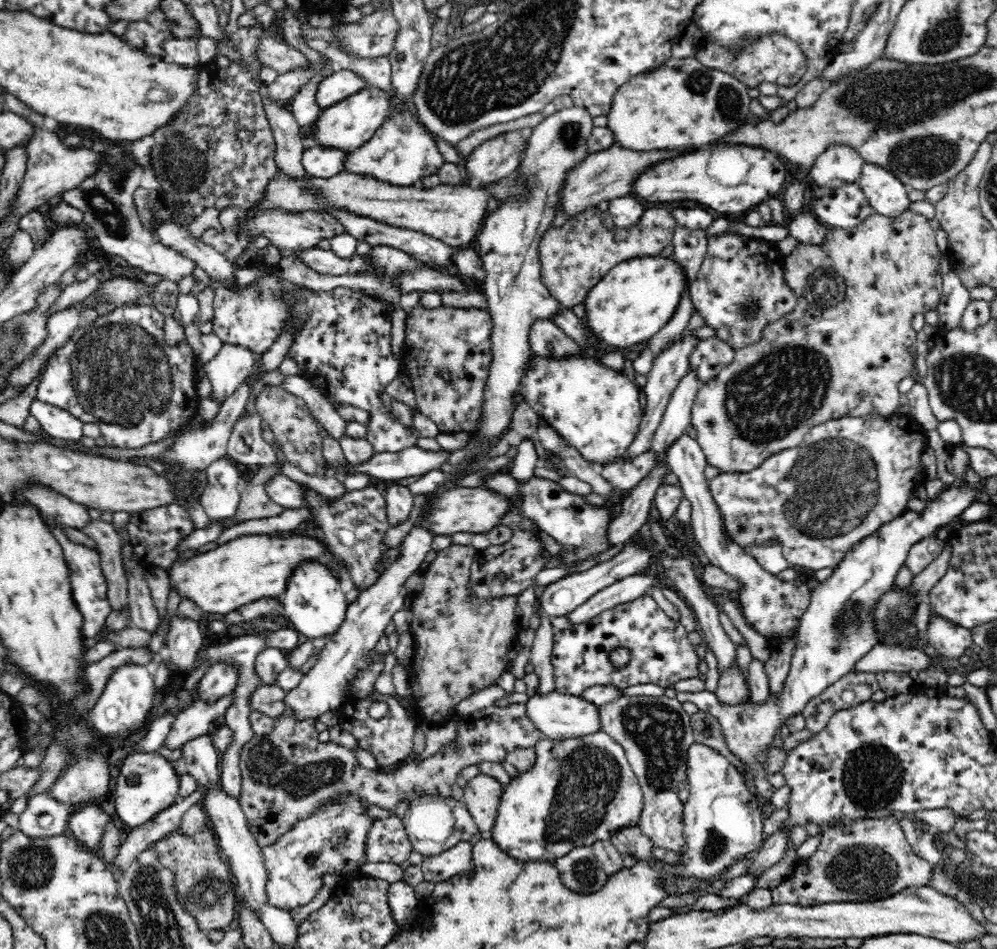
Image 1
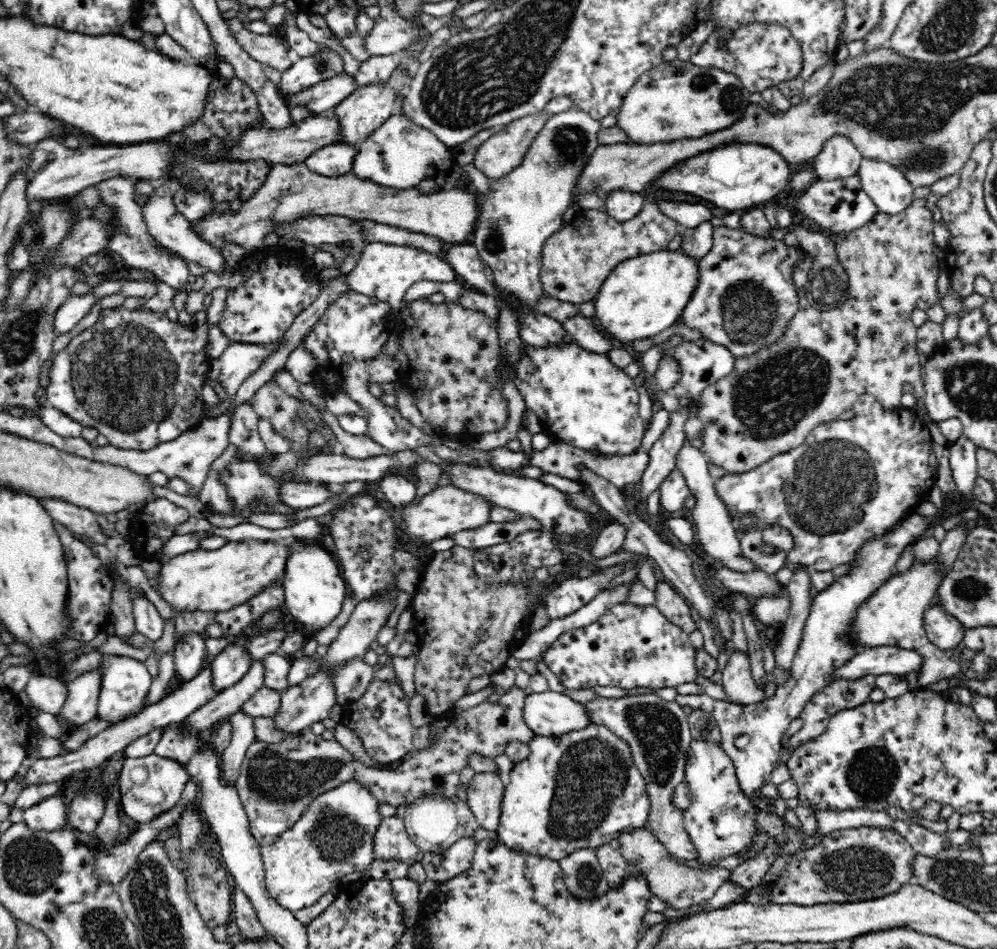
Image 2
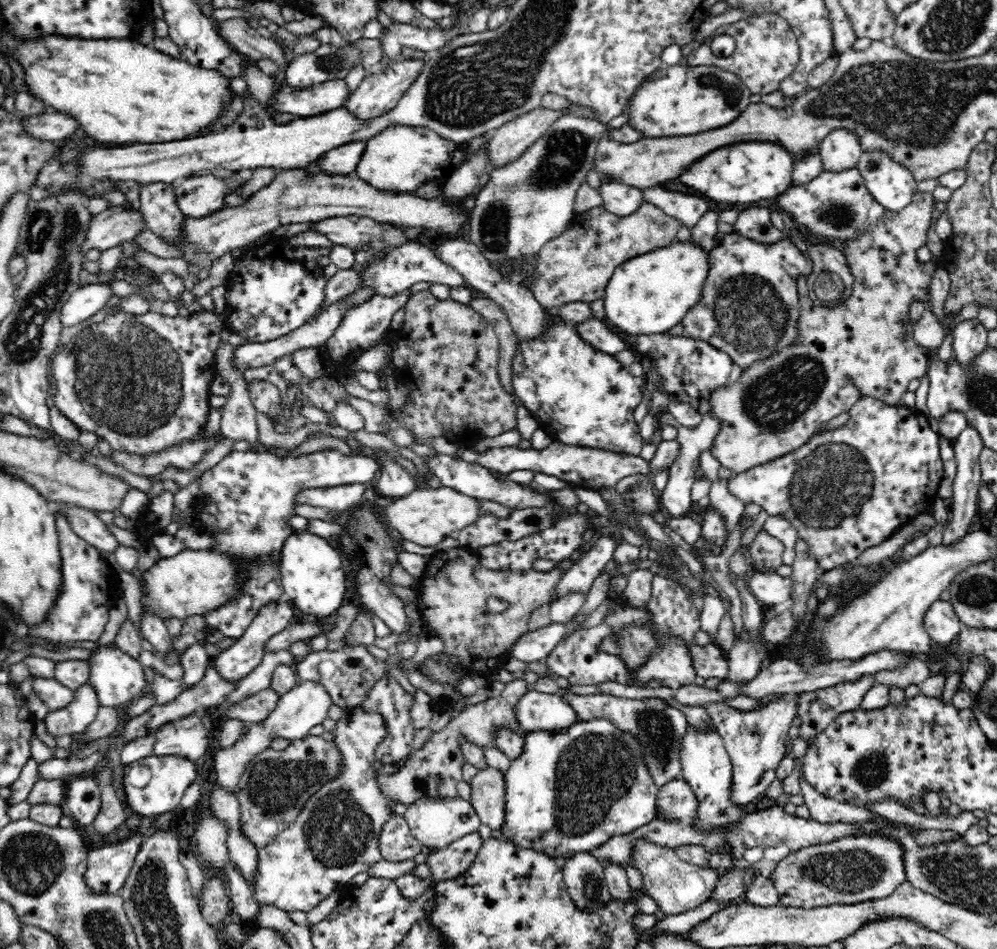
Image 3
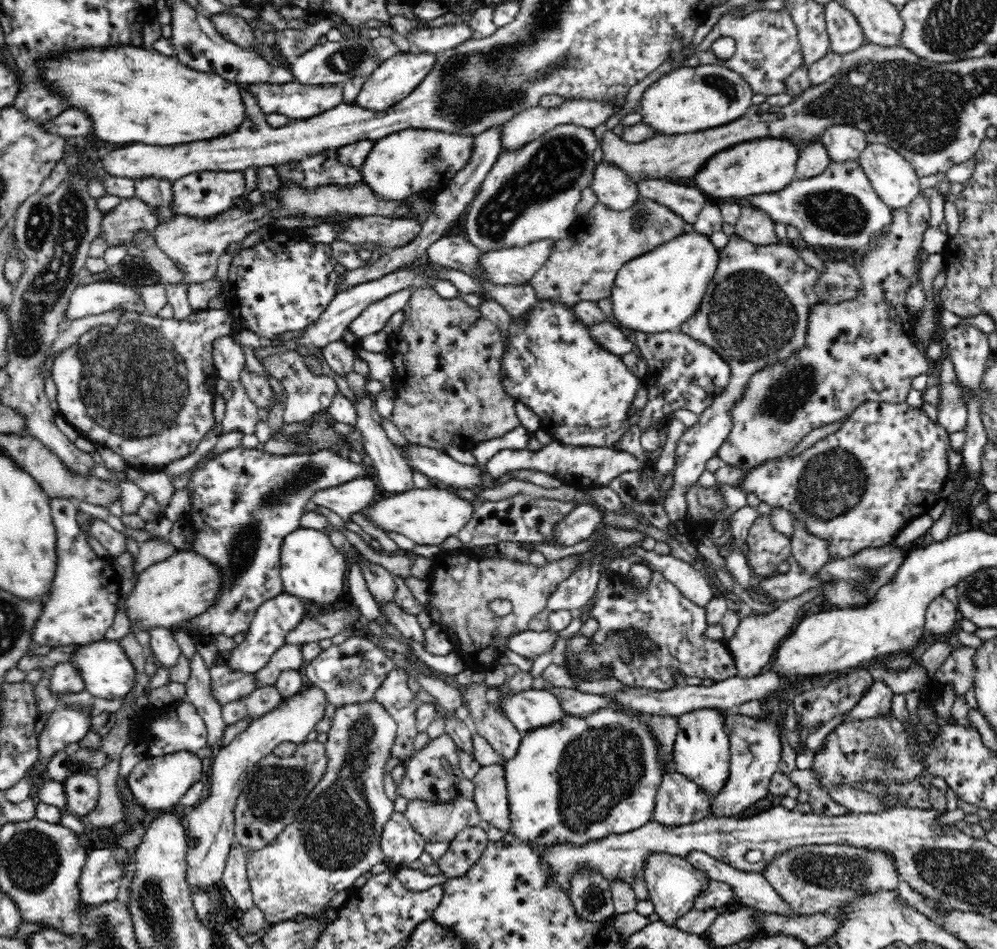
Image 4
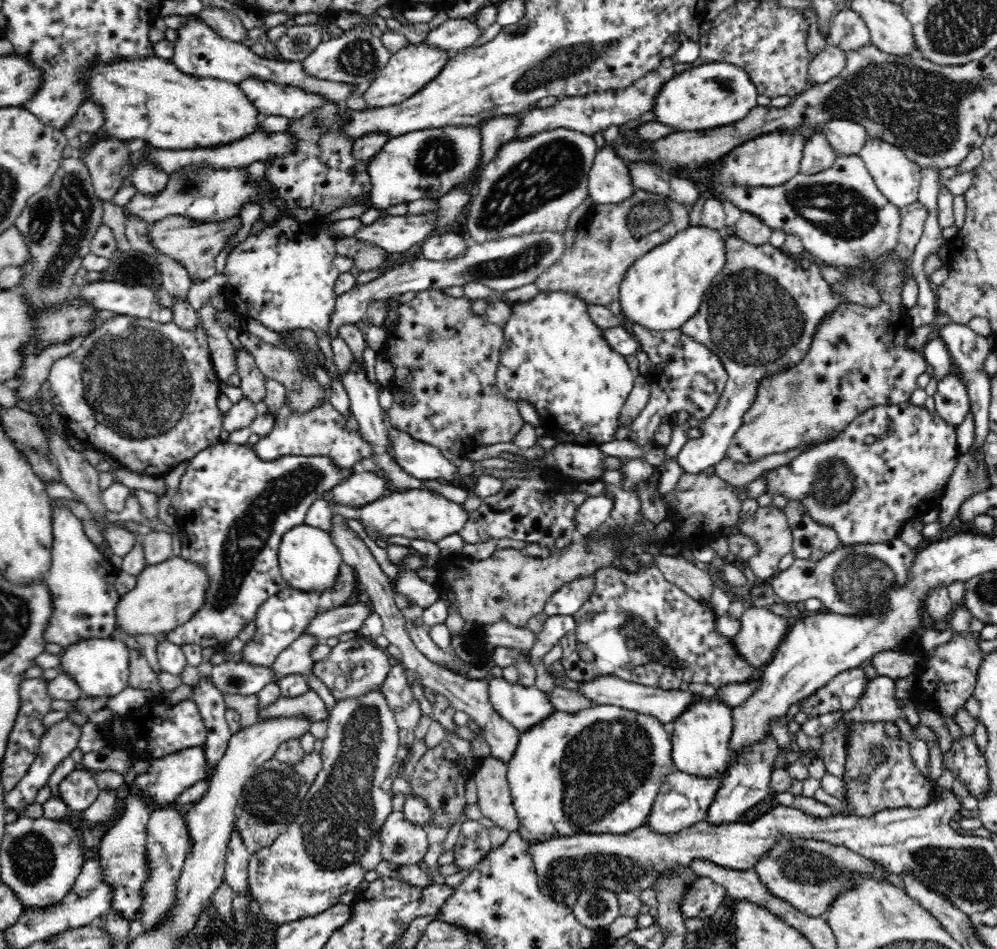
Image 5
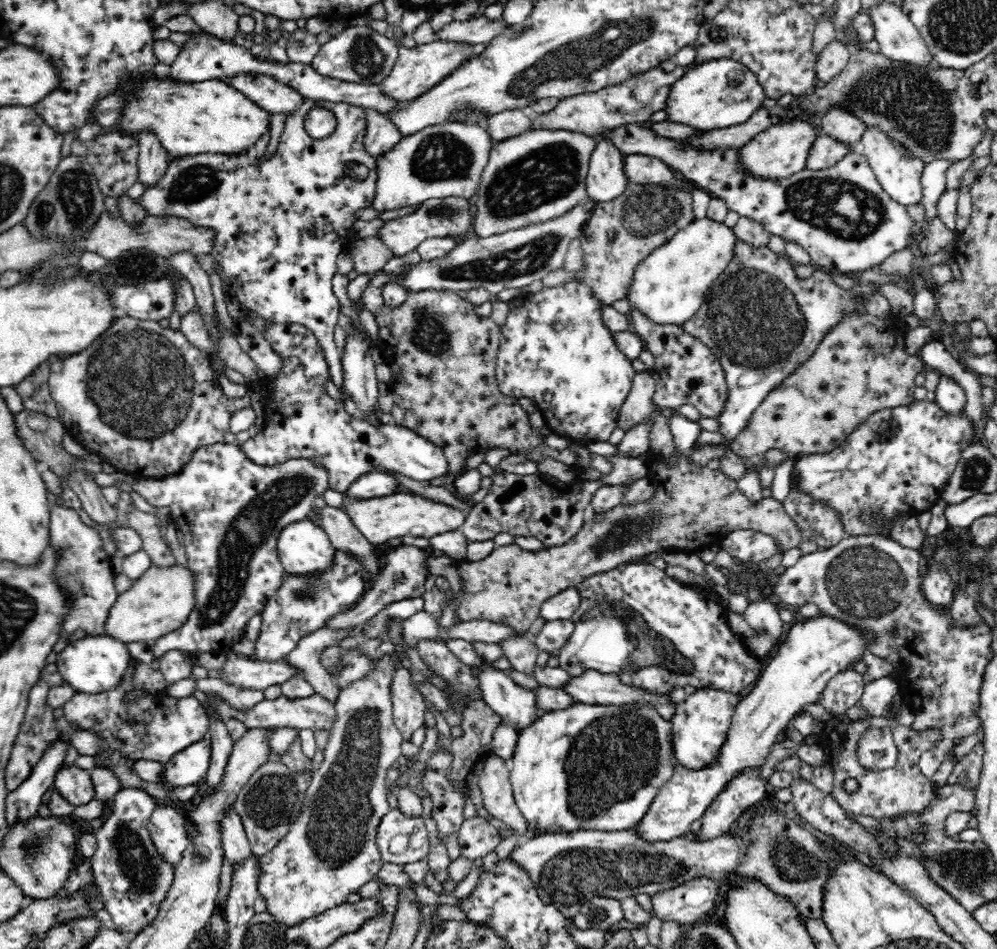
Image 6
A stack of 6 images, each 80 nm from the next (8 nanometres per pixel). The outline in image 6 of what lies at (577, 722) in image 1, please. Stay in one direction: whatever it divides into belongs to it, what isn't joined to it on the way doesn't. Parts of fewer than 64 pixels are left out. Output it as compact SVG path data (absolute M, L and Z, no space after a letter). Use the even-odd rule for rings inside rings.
M486 666L481 670L477 679L479 680L479 688L483 694L483 701L491 710L494 710L496 714L501 716L502 721L512 725L516 730L521 731L527 728L544 714L544 711L542 711L542 708L537 703L537 688L529 689L514 683L512 678L508 677L503 670Z

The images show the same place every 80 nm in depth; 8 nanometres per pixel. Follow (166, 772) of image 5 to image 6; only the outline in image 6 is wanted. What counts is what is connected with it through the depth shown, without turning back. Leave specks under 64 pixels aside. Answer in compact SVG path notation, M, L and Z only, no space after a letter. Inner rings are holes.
M210 738L188 745L184 750L176 752L170 760L162 762L162 776L156 783L169 794L176 788L190 786L191 784L202 785L207 775L210 756Z

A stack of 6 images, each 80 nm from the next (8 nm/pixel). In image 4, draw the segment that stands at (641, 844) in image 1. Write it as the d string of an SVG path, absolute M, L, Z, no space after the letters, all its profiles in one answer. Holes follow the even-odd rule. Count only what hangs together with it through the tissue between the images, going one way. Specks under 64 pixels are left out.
M650 852L642 868L642 876L648 888L649 899L655 906L659 920L670 926L676 918L692 910L696 898L708 888L710 877L688 863L684 857L662 852Z

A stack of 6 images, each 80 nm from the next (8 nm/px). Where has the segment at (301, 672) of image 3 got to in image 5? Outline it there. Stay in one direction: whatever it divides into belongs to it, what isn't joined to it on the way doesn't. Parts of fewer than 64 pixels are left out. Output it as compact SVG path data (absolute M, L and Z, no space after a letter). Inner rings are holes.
M359 602L352 606L335 607L326 612L320 612L306 626L301 636L310 636L319 642L326 642L329 638L337 638L345 632L356 634L368 616L366 604ZM356 635L348 642L339 642L331 648L326 659L315 662L312 665L312 675L316 675L316 679L326 685L330 694L338 702L342 699L361 697L378 689L393 665L394 663L386 650L376 646L374 642Z

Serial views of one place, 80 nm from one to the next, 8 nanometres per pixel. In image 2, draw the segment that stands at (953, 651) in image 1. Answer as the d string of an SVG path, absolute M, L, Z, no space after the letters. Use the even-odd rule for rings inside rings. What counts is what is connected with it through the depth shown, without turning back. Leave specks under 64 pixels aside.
M932 606L925 611L923 624L930 643L933 643L939 650L954 651L958 646L961 650L964 648L963 634L966 632L966 629L954 616L947 614L940 606Z

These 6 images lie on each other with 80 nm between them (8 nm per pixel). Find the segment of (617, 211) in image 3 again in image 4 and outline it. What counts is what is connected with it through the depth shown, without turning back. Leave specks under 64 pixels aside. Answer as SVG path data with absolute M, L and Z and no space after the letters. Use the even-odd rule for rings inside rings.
M606 162L594 170L591 188L596 193L598 202L614 211L632 208L640 195L636 183L629 180L622 170L609 166Z

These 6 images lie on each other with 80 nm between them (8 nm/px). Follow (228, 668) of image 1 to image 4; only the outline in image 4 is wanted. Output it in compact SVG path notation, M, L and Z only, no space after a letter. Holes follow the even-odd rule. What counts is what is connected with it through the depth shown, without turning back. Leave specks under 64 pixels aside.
M280 594L278 597L272 598L268 602L264 602L258 608L249 630L245 632L246 636L243 642L240 642L230 653L230 657L226 660L226 667L230 667L230 671L242 672L244 674L254 674L258 670L262 670L274 652L281 648L284 638L290 630L293 630L307 615L312 614L300 598L291 596L290 594Z

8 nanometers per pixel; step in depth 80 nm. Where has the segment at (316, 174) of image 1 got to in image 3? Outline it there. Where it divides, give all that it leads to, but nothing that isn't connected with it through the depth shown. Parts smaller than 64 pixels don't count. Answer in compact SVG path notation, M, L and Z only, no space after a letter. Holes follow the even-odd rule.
M352 142L324 152L314 161L319 170L330 176L353 175L359 164L365 142Z

